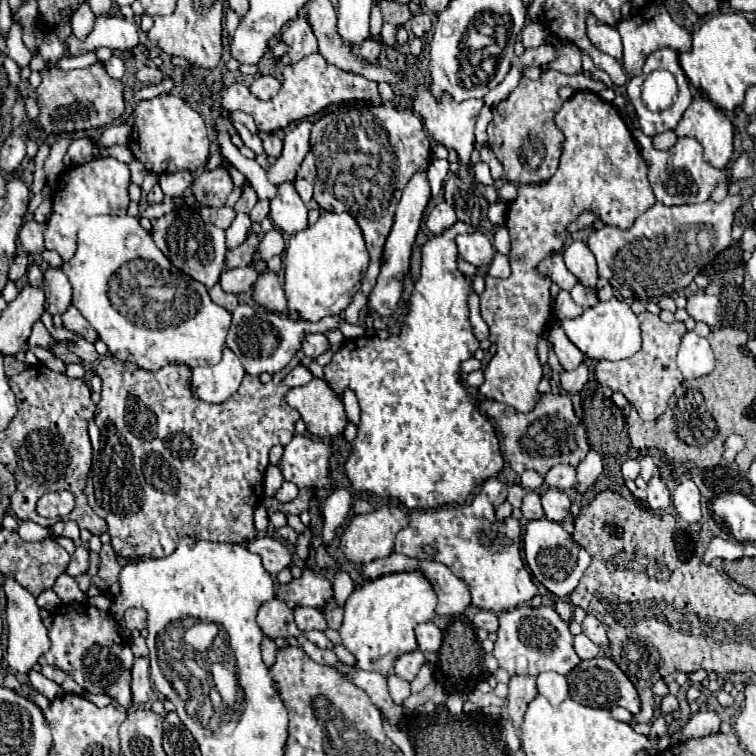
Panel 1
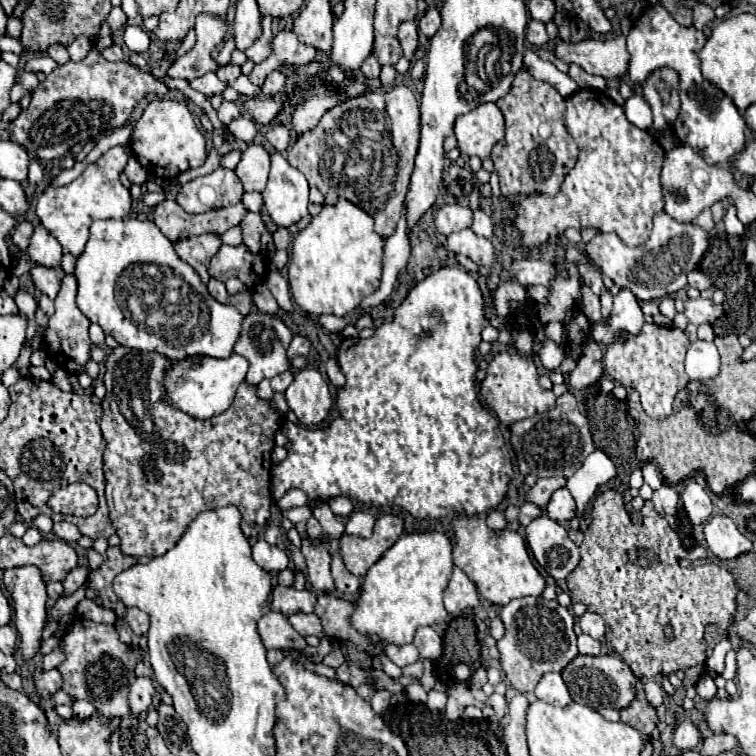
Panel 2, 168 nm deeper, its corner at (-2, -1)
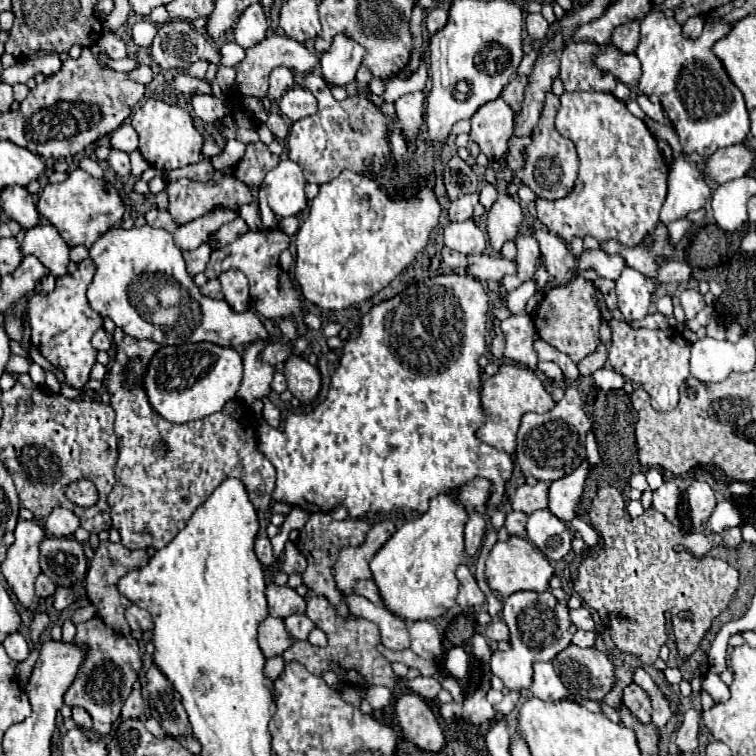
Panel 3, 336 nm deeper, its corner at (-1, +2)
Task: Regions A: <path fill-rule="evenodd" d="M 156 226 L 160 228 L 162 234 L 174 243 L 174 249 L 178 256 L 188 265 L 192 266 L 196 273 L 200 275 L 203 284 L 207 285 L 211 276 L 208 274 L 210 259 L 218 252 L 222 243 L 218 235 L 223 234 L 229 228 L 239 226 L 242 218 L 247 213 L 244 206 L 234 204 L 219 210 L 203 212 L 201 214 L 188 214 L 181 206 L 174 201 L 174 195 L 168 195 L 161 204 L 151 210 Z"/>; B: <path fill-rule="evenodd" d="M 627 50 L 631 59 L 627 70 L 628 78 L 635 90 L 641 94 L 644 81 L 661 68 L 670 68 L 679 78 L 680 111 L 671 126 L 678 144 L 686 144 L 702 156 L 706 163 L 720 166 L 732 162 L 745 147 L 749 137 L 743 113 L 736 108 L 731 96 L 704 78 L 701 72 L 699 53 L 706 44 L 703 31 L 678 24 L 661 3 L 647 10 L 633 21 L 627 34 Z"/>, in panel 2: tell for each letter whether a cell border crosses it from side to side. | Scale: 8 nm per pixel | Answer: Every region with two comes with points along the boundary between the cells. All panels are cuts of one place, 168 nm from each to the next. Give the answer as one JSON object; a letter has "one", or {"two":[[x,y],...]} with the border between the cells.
{"A":{"two":[[217,235],[211,232],[203,233],[178,239],[174,243]]},"B":"one"}

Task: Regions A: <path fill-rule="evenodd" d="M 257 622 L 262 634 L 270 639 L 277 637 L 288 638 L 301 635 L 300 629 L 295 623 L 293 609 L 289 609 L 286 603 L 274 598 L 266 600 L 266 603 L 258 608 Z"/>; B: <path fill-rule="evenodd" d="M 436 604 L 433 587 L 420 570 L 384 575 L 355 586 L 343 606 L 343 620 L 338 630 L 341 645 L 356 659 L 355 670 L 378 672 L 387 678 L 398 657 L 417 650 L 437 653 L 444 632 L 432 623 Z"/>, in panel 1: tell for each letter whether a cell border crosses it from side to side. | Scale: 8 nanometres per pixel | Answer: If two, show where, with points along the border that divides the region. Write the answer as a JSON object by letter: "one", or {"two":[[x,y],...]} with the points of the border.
{"A":"one","B":{"two":[[431,620],[421,622],[414,629],[415,641],[419,649]]}}

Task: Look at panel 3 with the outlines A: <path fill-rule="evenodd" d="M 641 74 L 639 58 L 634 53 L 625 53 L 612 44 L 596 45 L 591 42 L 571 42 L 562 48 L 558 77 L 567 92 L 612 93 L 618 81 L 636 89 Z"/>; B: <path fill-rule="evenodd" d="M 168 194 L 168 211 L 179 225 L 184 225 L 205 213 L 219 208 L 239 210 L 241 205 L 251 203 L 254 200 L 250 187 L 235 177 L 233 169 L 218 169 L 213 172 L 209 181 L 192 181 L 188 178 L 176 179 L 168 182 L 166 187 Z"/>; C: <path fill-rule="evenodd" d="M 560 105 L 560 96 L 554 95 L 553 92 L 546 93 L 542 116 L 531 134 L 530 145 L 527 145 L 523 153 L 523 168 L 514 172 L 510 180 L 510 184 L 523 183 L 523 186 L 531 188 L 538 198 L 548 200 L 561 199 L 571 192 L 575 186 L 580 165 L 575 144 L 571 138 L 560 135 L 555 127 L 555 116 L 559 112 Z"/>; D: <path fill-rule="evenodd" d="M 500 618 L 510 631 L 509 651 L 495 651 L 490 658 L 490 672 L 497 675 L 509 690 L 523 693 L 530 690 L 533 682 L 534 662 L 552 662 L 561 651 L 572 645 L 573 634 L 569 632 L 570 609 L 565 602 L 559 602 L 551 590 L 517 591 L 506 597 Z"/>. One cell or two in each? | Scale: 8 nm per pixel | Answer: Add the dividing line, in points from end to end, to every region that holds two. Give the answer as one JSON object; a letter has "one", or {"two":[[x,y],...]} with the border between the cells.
{"A":{"two":[[598,46],[592,60],[602,70],[610,72],[618,80]]},"B":"one","C":"one","D":"one"}

